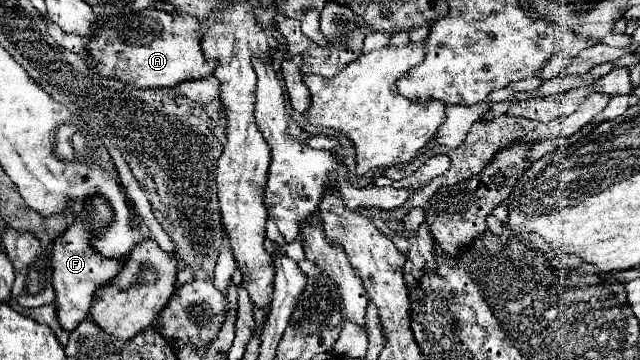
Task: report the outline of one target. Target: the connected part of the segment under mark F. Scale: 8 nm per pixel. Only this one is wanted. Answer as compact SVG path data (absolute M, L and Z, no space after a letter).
M101 195L87 197L87 201L83 201L83 215L81 217L75 215L67 231L53 243L53 287L57 293L55 305L59 323L67 331L73 331L81 321L89 317L95 291L101 285L107 285L125 267L125 261L113 261L109 257L101 257L101 253L97 253L89 241L89 237L93 237L97 229L109 227L111 221L113 221L113 207Z

